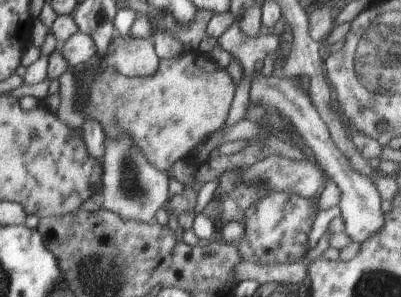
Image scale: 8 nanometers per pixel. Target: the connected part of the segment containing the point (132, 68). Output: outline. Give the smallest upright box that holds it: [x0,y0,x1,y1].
[90,33,161,77]

